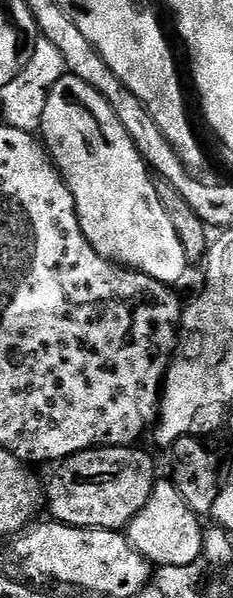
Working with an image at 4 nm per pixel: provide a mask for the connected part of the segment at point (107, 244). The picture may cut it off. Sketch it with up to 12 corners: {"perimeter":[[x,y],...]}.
{"perimeter":[[66,73],[38,134],[107,262],[190,269],[122,120]]}

